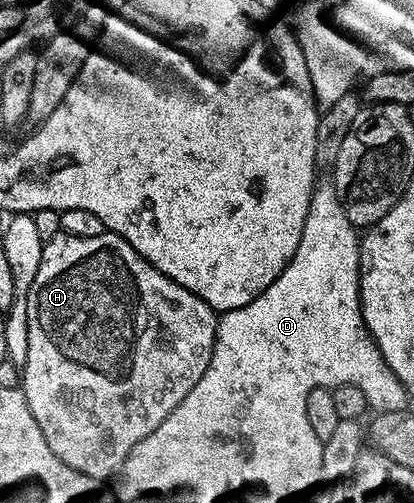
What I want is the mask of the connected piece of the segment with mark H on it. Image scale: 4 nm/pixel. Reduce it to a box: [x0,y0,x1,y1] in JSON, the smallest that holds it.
[22,230,218,482]

